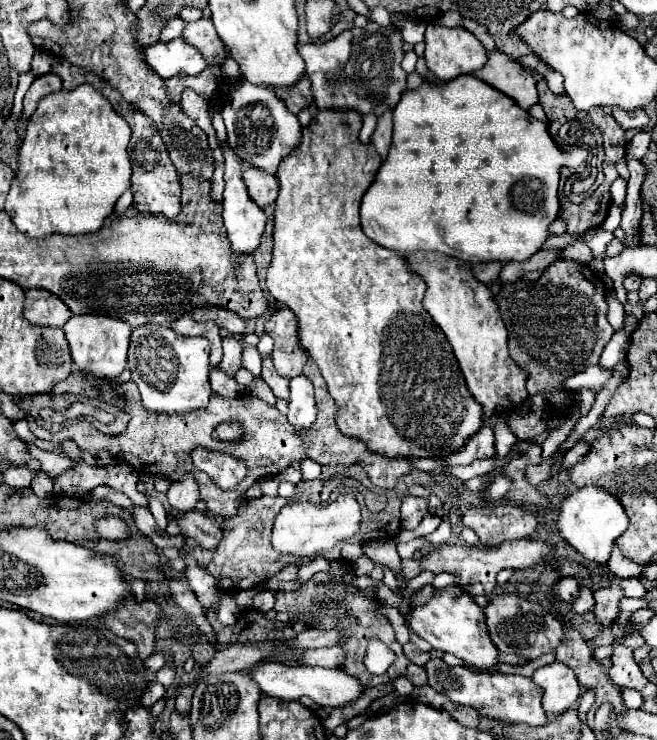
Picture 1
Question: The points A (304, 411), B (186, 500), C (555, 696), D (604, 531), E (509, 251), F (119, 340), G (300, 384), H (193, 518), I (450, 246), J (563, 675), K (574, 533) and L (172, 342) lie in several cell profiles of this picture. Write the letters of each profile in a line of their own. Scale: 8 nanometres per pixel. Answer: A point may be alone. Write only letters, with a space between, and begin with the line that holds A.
A G
B
C J
D K
E I
F
H
L

